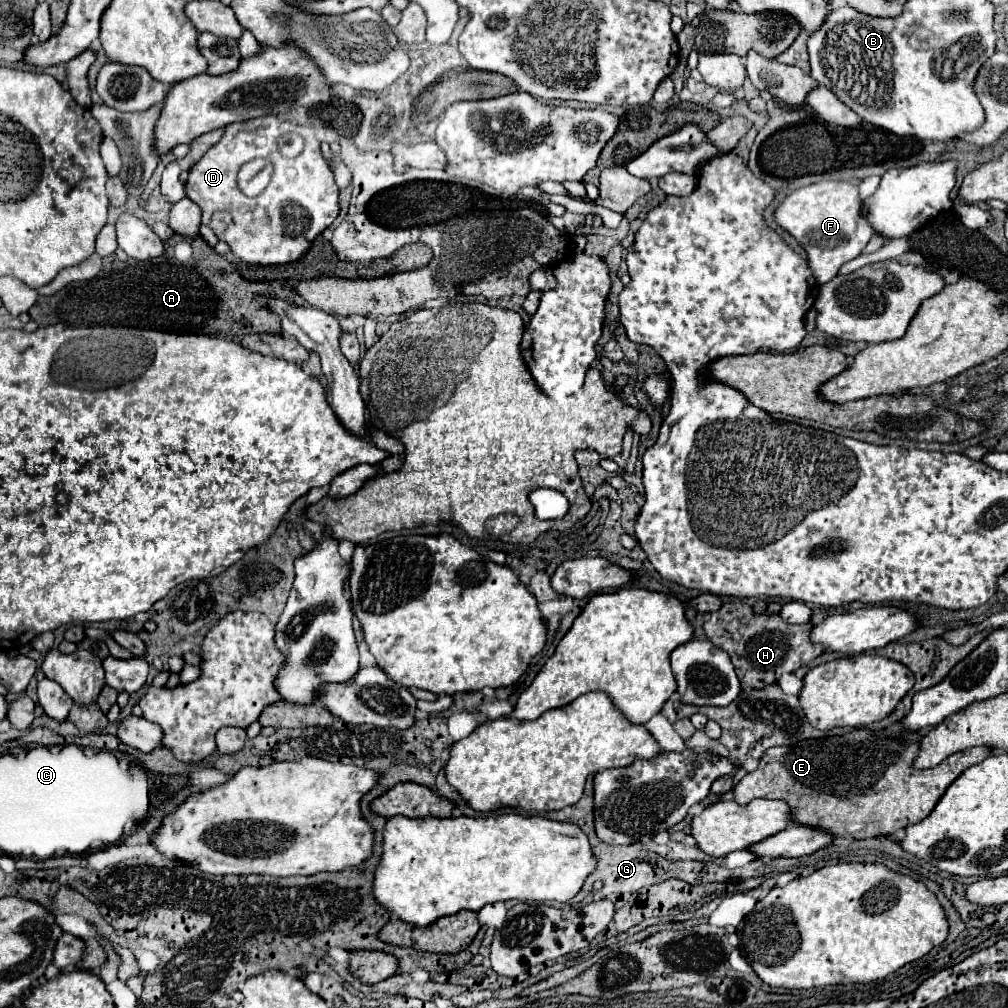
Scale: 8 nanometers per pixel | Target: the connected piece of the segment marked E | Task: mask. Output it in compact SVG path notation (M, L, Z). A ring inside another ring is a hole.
M858 728L842 736L826 736L818 740L802 740L792 746L768 748L760 758L760 764L754 772L746 774L734 786L734 800L738 804L748 804L754 798L780 798L788 802L792 810L792 818L798 824L814 826L832 832L834 836L854 836L854 838L872 838L880 834L894 834L908 824L920 822L928 816L936 802L942 798L946 788L970 766L992 756L988 746L972 748L970 752L958 752L946 758L940 766L930 770L914 770L914 760L920 752L920 740L928 734L930 728L924 730L900 730L898 734L888 734L886 730L866 730Z

